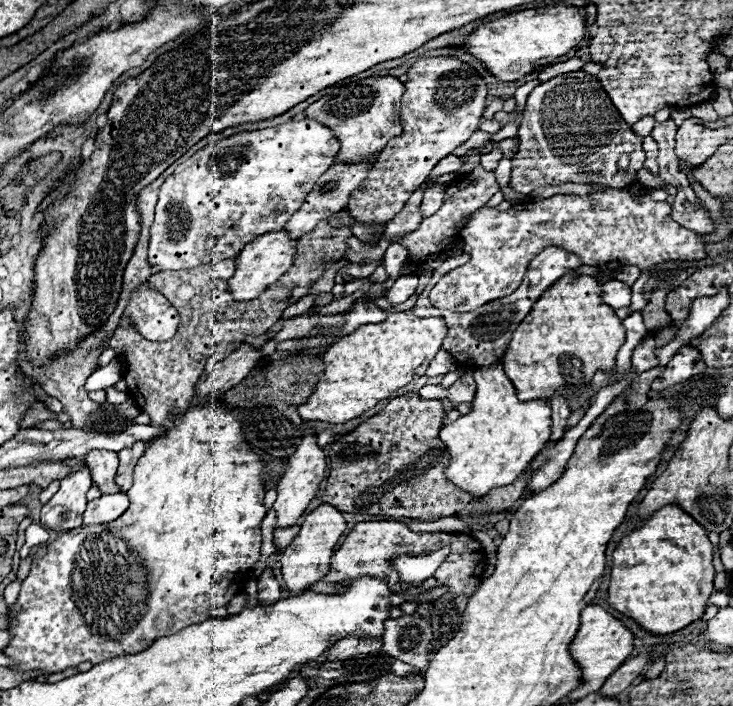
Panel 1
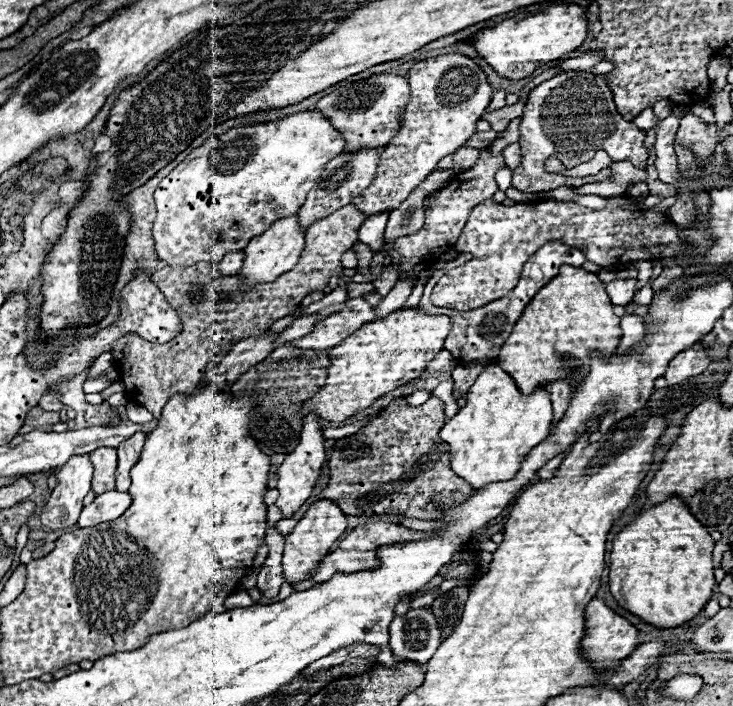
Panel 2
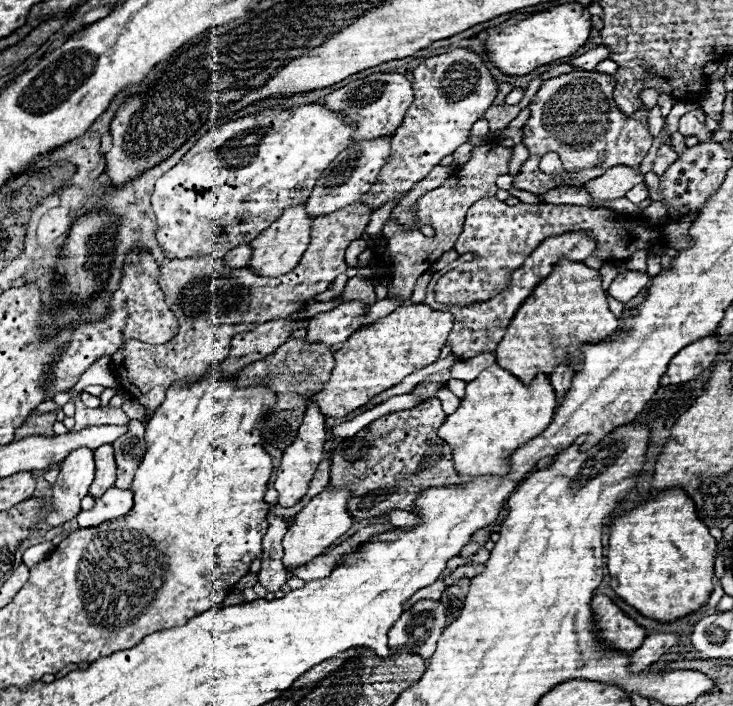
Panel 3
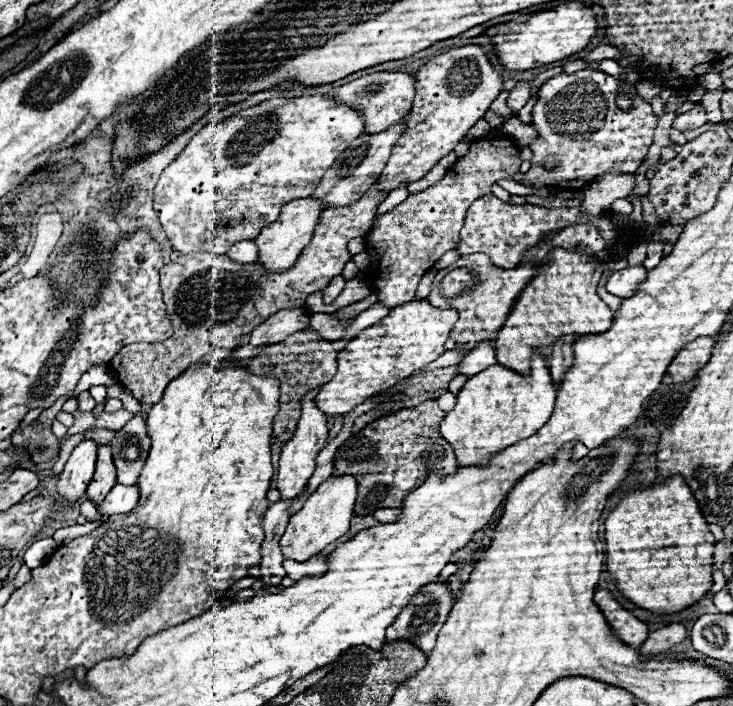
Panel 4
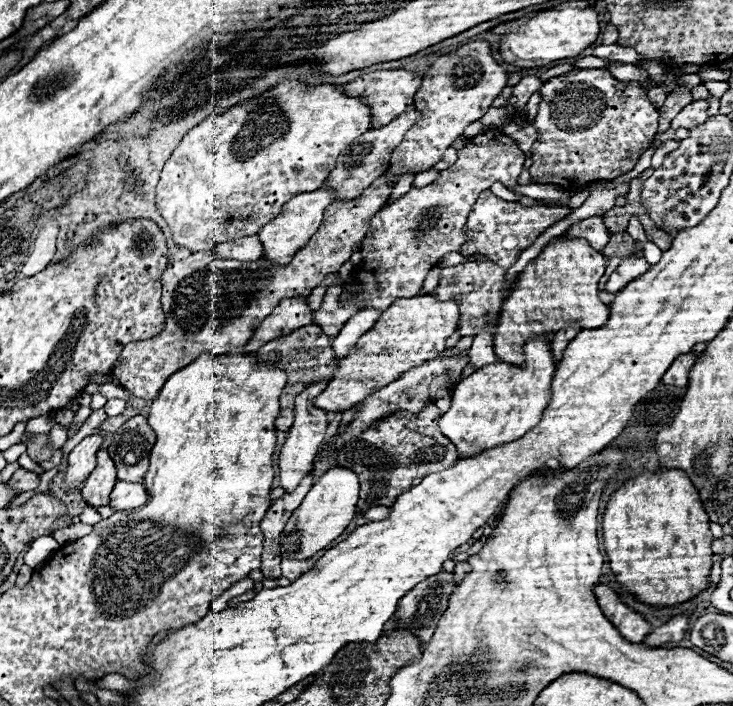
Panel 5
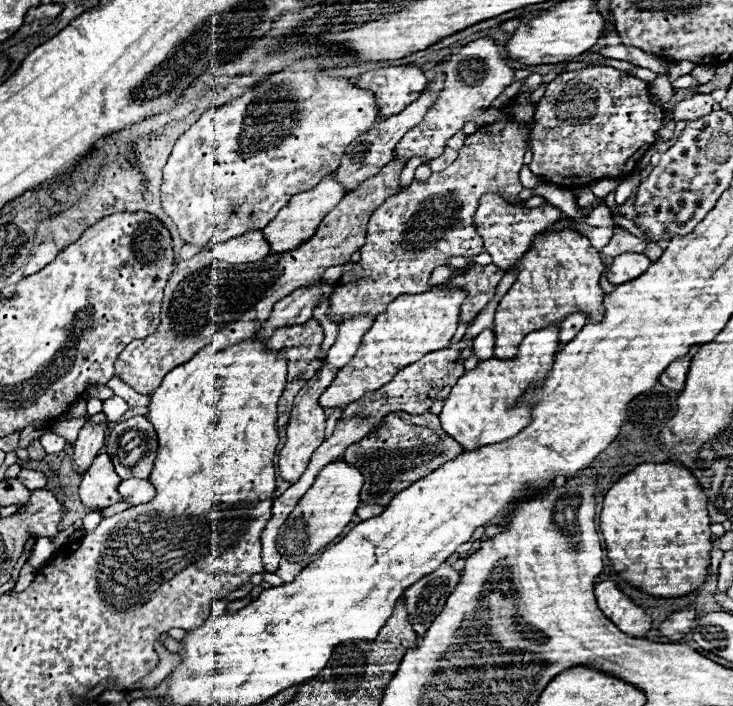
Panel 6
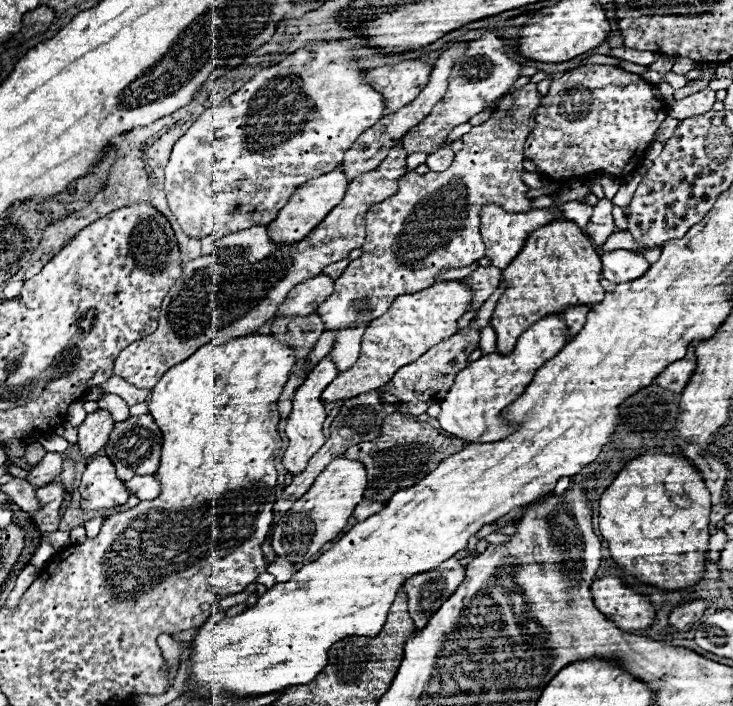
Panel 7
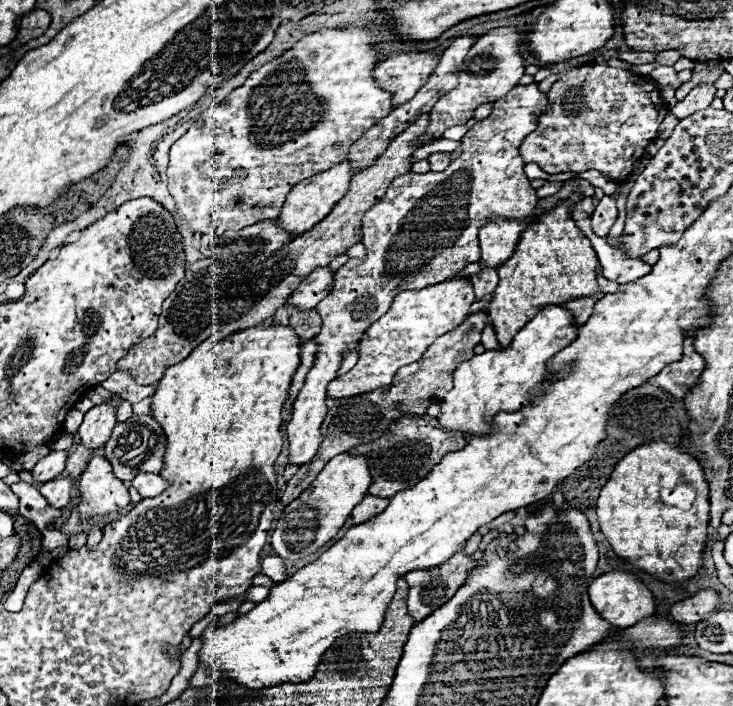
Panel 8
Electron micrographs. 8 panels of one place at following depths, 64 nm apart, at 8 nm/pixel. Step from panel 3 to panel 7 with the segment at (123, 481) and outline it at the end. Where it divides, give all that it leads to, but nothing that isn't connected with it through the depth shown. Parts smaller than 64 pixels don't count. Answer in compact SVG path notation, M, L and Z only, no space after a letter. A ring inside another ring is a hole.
M150 414L132 416L124 422L116 422L114 430L108 440L108 458L116 466L116 474L120 480L130 480L132 476L148 476L154 474L160 462L160 446L162 446L162 434Z

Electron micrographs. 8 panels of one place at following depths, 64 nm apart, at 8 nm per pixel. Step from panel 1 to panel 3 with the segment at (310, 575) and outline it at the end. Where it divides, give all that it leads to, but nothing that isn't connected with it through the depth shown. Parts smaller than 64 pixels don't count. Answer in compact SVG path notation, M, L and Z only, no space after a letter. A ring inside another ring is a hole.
M324 488L324 492L320 492L318 496L314 496L308 502L308 506L296 516L294 524L288 528L288 532L286 532L284 540L282 540L286 570L306 566L308 562L312 562L314 558L324 554L324 550L328 546L332 546L340 536L344 536L348 532L348 528L352 524L350 514L346 510L348 498L350 498L348 490L330 490L330 488Z

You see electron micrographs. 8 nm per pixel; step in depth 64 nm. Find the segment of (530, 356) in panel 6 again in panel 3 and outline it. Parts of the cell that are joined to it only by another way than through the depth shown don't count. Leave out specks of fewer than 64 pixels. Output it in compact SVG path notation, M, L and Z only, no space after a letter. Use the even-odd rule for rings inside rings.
M496 363L466 386L466 398L440 426L438 436L450 444L454 468L460 476L506 476L510 472L512 454L546 430L552 422L554 410L554 390L544 374L536 376L536 380L526 388L518 378Z

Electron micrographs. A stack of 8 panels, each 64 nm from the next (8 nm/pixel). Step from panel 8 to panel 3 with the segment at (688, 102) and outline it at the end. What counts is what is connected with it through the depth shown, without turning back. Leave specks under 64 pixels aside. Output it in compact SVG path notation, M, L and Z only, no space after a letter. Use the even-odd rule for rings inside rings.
M692 110L692 112L684 114L680 118L680 128L678 130L680 130L682 136L696 136L702 142L710 138L710 132L704 126L704 114L698 112L698 110Z

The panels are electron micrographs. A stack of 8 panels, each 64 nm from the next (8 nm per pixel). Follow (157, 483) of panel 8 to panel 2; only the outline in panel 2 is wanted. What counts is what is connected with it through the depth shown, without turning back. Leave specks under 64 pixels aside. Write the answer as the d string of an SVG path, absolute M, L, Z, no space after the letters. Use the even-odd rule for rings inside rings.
M110 490L110 492L98 494L92 504L84 506L78 526L88 528L88 526L102 524L102 522L112 522L124 514L124 510L130 506L130 502L132 502L132 498L128 492Z

